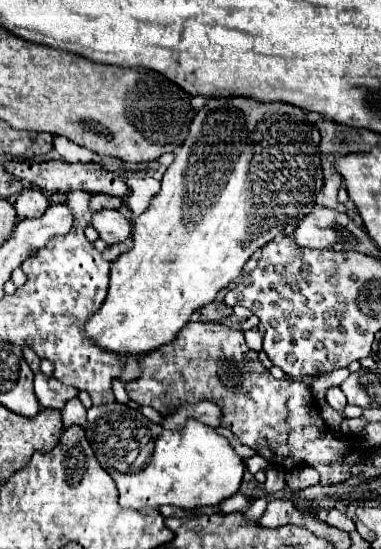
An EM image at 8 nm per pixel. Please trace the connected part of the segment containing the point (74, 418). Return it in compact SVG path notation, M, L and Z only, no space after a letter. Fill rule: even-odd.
M77 397L67 401L61 415L63 415L63 425L65 427L69 427L69 425L83 425L85 427L85 423L87 423L87 409L83 407L83 403Z

